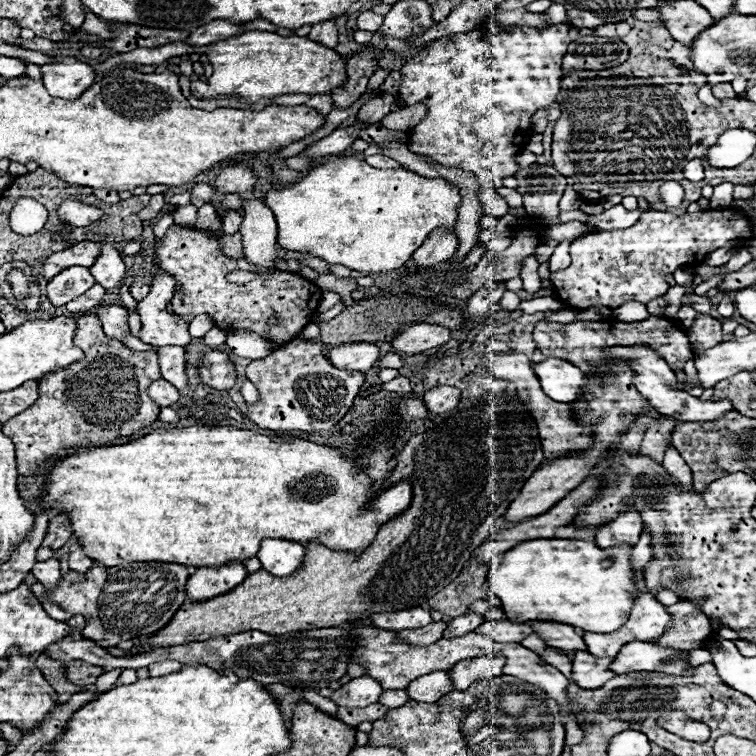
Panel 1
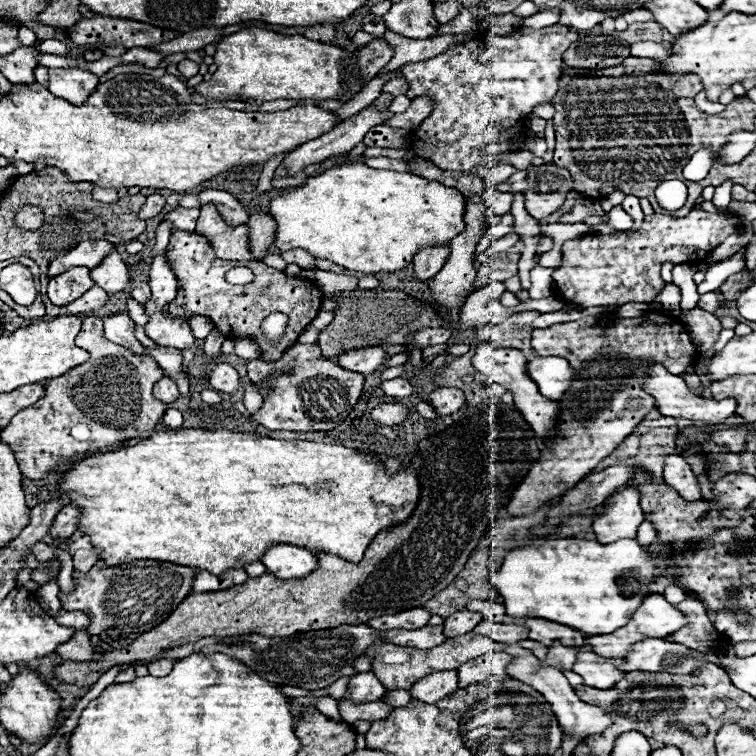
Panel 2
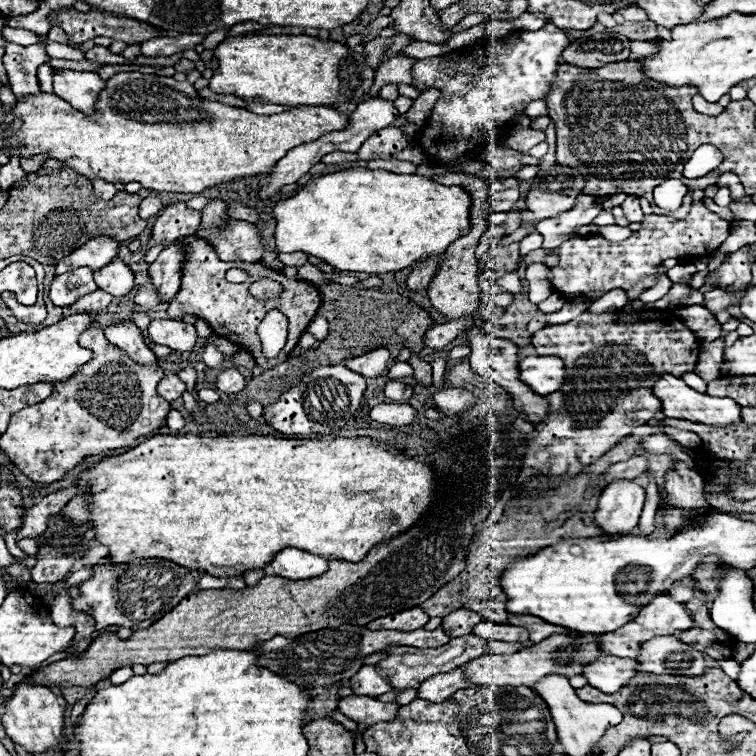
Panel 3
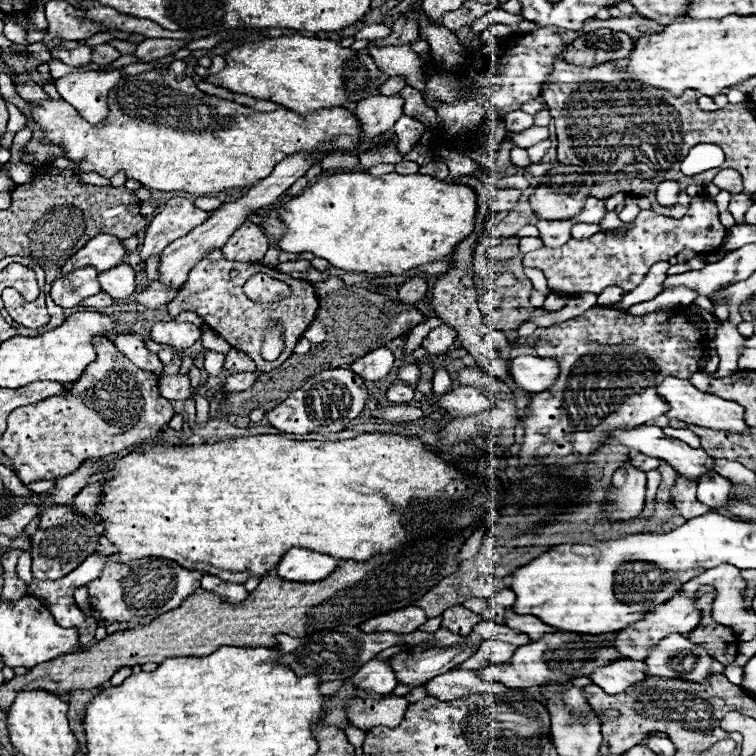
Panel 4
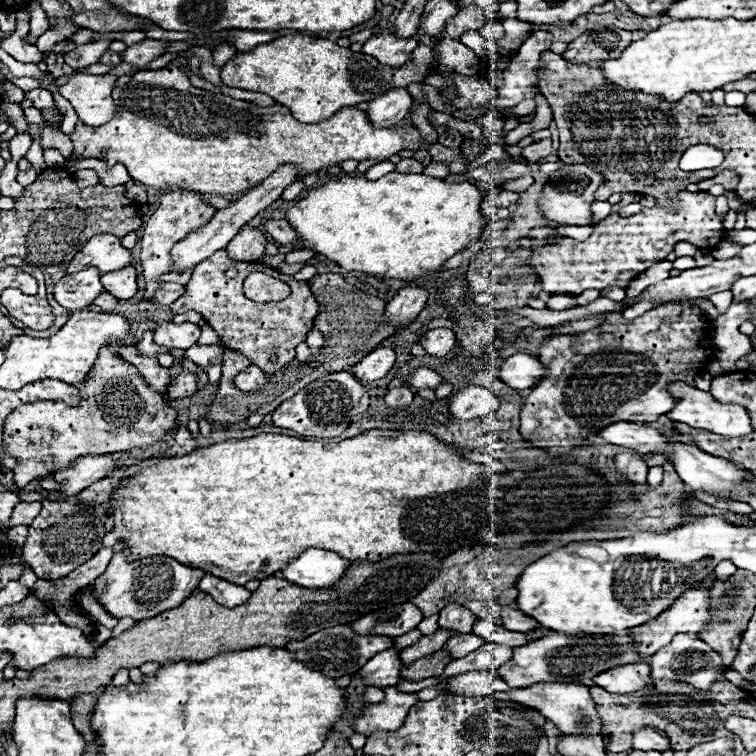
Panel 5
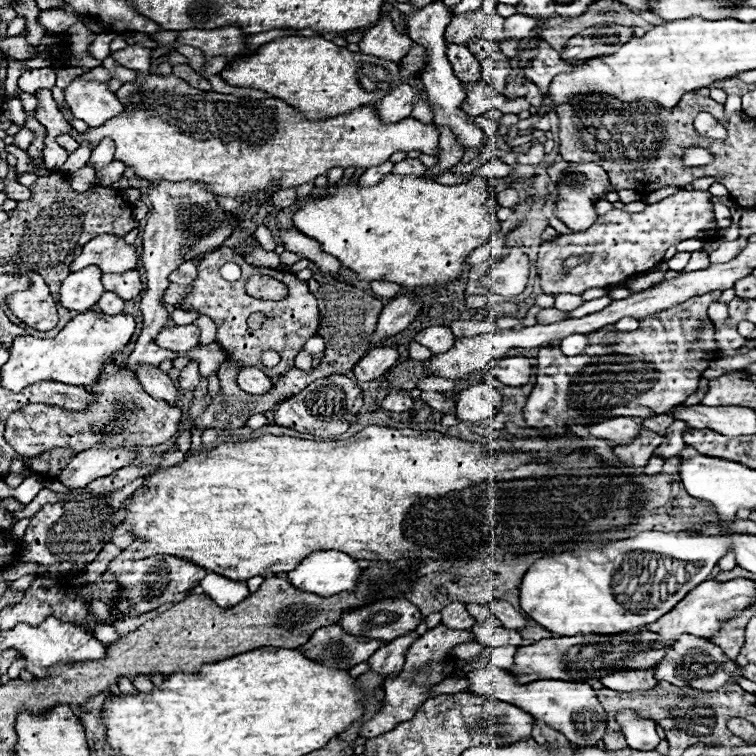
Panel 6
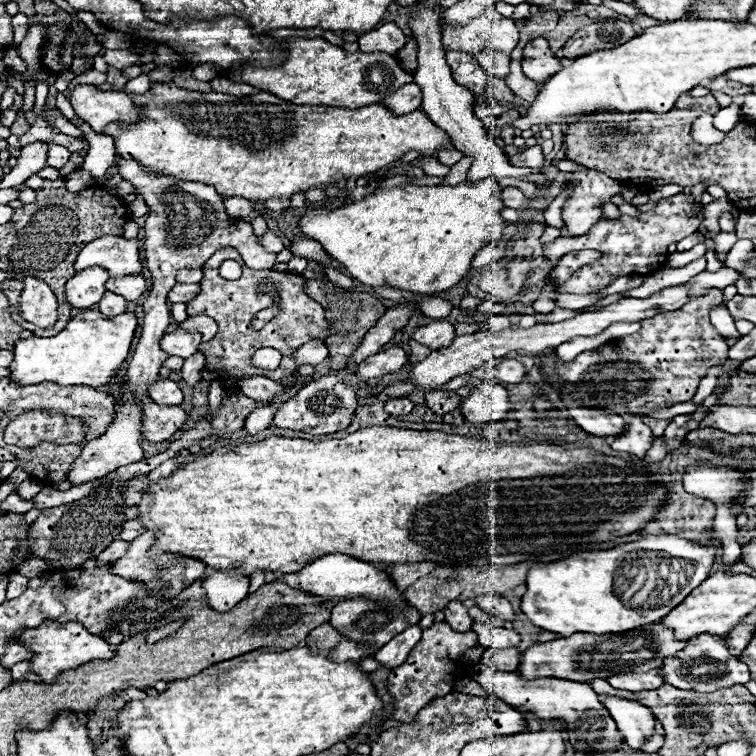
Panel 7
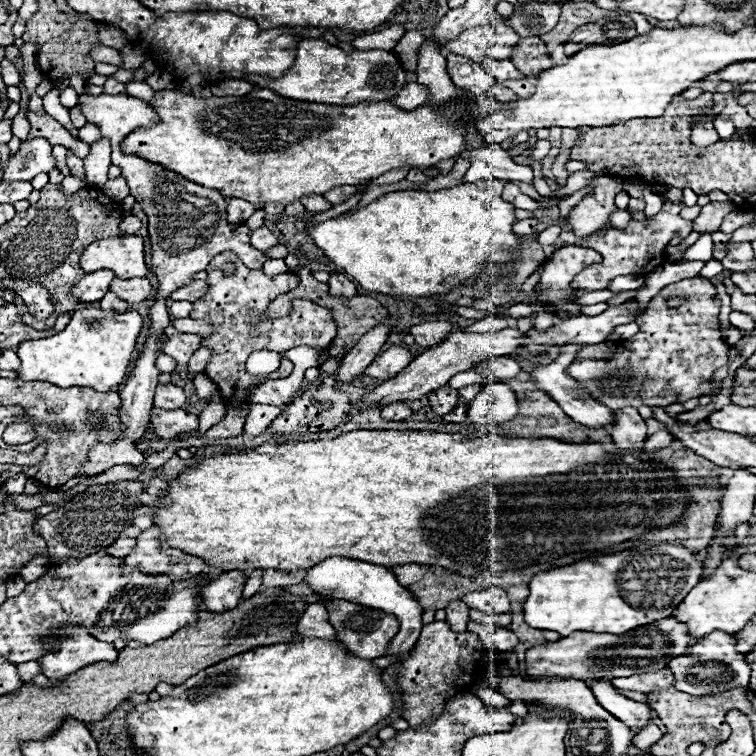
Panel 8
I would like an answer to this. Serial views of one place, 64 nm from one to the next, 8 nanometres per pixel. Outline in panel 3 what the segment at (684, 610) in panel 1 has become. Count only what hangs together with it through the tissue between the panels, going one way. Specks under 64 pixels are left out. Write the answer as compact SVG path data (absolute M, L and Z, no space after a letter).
M692 598L690 602L686 602L686 608L694 616L694 626L680 632L678 638L686 644L692 644L692 648L712 656L714 660L730 660L734 656L736 640L732 640L732 636L726 630L720 630L710 620L706 600Z

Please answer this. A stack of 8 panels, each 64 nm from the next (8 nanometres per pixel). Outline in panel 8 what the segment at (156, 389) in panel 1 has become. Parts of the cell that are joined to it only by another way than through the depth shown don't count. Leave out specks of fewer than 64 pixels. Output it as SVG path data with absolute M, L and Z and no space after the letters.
M202 346L202 348L198 348L196 350L196 354L190 358L190 362L188 362L188 370L190 372L194 372L194 374L198 374L198 372L204 372L204 368L206 368L206 364L210 362L210 358L212 358L212 350L210 348L206 348L206 346Z

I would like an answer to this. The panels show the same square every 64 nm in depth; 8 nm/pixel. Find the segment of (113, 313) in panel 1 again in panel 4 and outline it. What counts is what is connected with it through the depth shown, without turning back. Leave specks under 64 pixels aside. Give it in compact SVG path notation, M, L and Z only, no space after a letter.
M112 334L110 340L140 370L146 370L146 372L154 374L156 380L160 380L164 376L164 364L158 360L158 356L154 352L150 352L144 346L144 342L138 336L134 336L134 334Z

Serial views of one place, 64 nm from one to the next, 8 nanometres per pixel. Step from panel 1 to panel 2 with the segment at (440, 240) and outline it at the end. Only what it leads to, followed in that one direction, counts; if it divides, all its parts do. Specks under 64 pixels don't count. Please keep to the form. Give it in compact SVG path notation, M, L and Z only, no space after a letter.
M448 244L438 248L424 248L422 252L418 252L412 260L414 282L428 282L432 276L436 276L436 272L440 272L440 268L444 266L448 254Z

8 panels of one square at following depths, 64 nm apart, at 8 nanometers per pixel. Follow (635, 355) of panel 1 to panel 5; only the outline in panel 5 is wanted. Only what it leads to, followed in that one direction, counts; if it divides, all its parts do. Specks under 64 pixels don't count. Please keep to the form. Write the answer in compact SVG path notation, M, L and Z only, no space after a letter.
M670 384L668 390L672 392L674 398L678 398L676 406L668 412L668 418L674 420L674 422L684 422L692 428L700 428L700 430L710 430L710 432L716 432L716 434L722 434L722 436L746 436L750 432L754 432L752 428L752 420L750 420L750 414L744 406L738 406L738 404L720 404L720 402L714 402L712 396L708 392L702 392L698 388L692 388L688 384Z

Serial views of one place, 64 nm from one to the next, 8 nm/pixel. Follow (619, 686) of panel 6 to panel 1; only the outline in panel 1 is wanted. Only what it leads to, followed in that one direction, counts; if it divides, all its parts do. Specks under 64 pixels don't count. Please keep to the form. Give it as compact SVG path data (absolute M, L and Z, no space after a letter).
M576 652L572 660L572 674L574 682L580 688L600 688L616 674L608 668L612 660L596 658L590 652Z

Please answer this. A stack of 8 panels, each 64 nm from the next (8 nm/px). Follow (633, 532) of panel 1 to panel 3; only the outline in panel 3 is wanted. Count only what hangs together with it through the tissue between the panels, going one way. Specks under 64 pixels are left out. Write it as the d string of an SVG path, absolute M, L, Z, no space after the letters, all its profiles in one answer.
M638 478L614 480L600 496L596 510L596 524L608 536L626 536L638 526L644 506L644 486Z

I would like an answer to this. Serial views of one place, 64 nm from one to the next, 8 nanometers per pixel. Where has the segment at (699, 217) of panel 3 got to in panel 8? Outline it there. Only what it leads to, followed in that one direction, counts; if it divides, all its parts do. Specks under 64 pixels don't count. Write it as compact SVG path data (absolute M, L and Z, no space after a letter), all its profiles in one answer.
M666 200L664 206L662 206L662 210L652 220L644 220L644 222L630 220L624 230L618 230L618 228L610 226L604 232L600 232L598 236L590 236L586 240L576 240L576 244L600 252L602 254L602 262L584 268L574 278L572 288L588 290L588 292L592 292L592 290L606 290L616 276L626 276L626 274L640 276L640 274L654 272L654 268L658 268L666 260L666 256L664 256L666 244L676 234L688 236L692 232L692 222L680 218L680 214L678 214L680 210L682 210L682 204L674 204L674 202Z

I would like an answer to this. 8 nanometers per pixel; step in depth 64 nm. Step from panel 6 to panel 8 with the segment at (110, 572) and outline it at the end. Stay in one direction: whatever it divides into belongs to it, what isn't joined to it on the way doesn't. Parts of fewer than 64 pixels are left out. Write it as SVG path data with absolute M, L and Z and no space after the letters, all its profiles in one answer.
M152 526L138 536L136 548L124 558L124 566L128 572L158 572L168 574L172 580L186 580L204 572L206 562L180 550L160 550L160 528Z

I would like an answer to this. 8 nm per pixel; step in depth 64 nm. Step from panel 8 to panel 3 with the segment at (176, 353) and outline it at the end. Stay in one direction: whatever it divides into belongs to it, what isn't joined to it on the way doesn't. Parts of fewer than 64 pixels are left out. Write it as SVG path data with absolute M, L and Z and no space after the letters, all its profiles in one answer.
M152 320L148 336L154 344L162 344L178 352L190 352L198 338L194 325L182 320Z

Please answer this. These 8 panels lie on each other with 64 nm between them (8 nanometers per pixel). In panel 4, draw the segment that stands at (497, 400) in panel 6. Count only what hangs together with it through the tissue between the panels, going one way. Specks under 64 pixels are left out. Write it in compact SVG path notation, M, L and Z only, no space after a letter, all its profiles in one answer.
M458 386L452 392L440 396L440 406L454 418L468 418L488 410L492 400L478 388Z

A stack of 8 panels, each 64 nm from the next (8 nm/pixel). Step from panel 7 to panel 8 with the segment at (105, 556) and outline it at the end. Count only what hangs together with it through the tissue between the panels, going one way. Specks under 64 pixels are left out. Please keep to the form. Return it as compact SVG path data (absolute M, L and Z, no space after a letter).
M118 538L110 548L108 548L108 554L110 556L118 556L118 558L124 558L128 556L136 546L136 538Z

